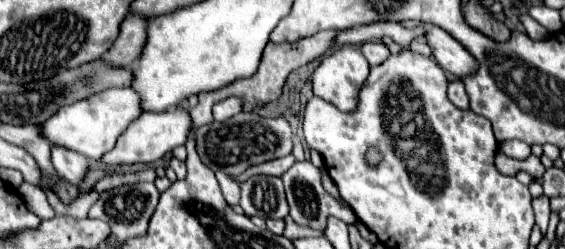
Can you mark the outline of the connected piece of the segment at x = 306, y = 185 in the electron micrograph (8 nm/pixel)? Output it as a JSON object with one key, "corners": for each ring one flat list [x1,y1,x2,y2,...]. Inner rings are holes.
{"corners":[[296,162,288,172,284,172,282,176,284,180,284,188,286,188,286,198,288,198,288,206,290,206,290,216,294,218,296,224,300,226,308,226,314,230,324,230,326,228,326,218,332,214,344,222,354,222,356,216,354,212,340,204,338,200,334,200,322,186,322,168,316,168,312,162]]}

